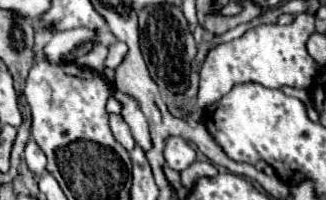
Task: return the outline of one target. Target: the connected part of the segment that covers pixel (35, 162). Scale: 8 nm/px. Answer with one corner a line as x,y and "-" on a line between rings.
29,140
27,146
25,146
25,160
27,160
27,166
29,170
33,170
35,174
43,174
45,172
45,154
43,150
37,146
37,142

